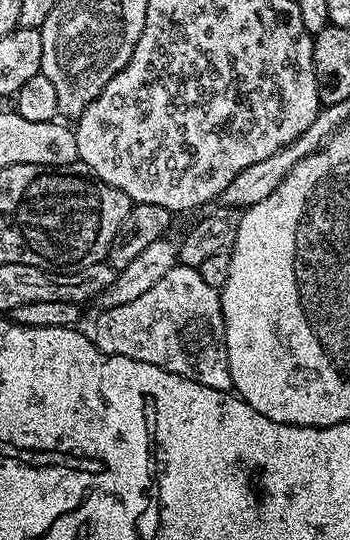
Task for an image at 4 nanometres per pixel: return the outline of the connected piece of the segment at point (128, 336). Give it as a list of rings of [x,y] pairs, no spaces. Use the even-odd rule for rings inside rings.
[[[177,264],[145,295],[121,306],[104,308],[100,313],[93,340],[102,353],[153,363],[153,367],[193,379],[205,387],[231,389],[223,299],[220,290],[201,279],[198,269]]]

